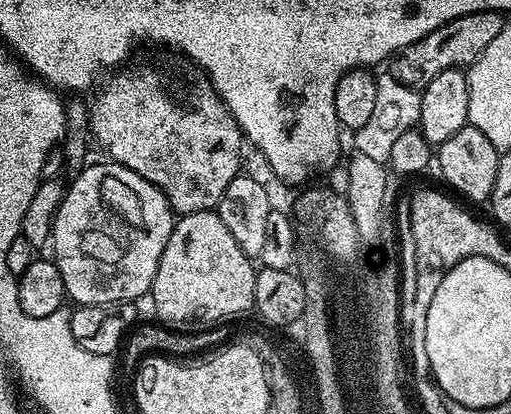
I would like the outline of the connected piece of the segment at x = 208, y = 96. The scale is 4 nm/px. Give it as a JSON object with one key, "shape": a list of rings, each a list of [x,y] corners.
{"shape":[[[178,60],[179,62],[167,62],[160,70],[154,70],[153,67],[147,66],[144,70],[127,70],[120,69],[118,72],[112,73],[107,83],[102,83],[103,91],[95,98],[95,103],[90,103],[90,131],[94,145],[103,146],[103,150],[108,159],[117,164],[121,164],[125,168],[129,168],[133,172],[137,172],[137,176],[141,176],[145,180],[149,180],[149,184],[153,184],[164,194],[169,200],[172,210],[176,215],[192,214],[193,212],[201,212],[202,210],[215,210],[218,207],[221,196],[225,196],[225,188],[229,188],[229,184],[234,178],[240,177],[241,163],[243,161],[243,149],[245,147],[245,139],[243,131],[240,130],[237,120],[229,112],[229,108],[221,100],[221,96],[215,90],[215,85],[211,83],[211,79],[207,77],[206,72],[199,69],[194,62],[190,60]]]}

